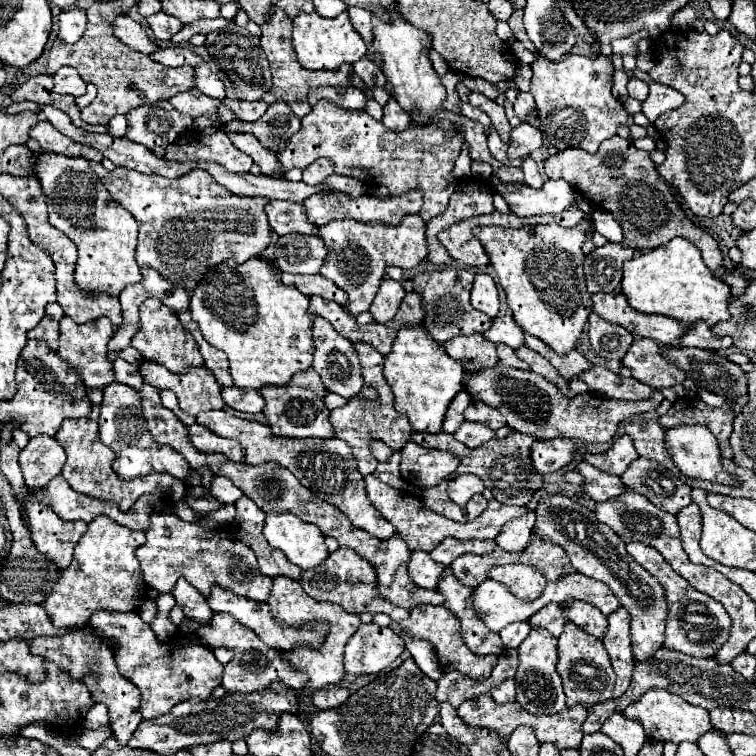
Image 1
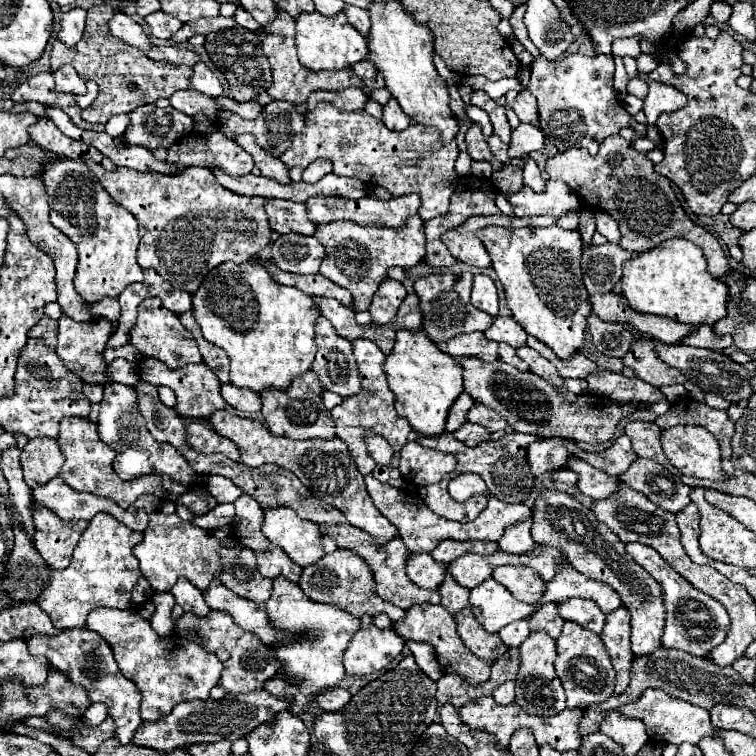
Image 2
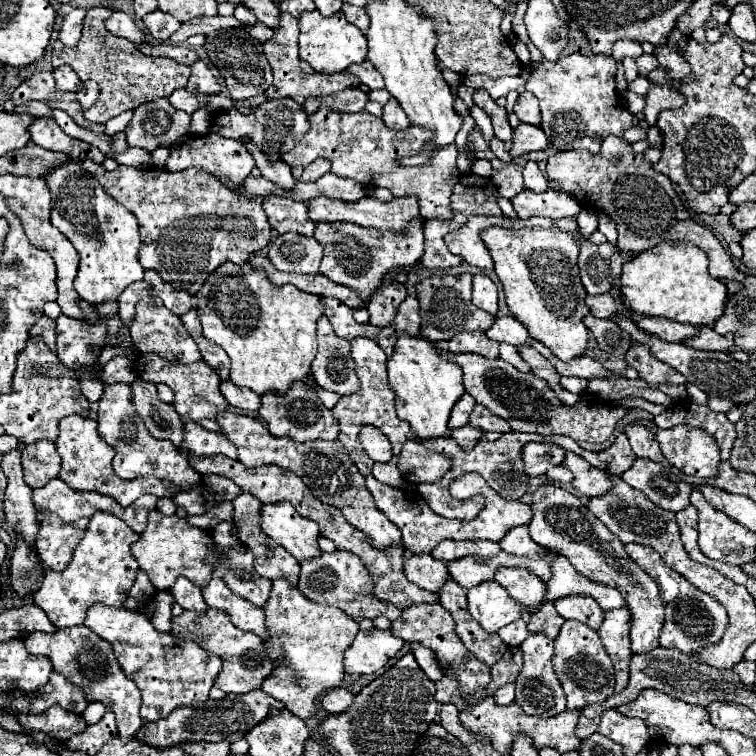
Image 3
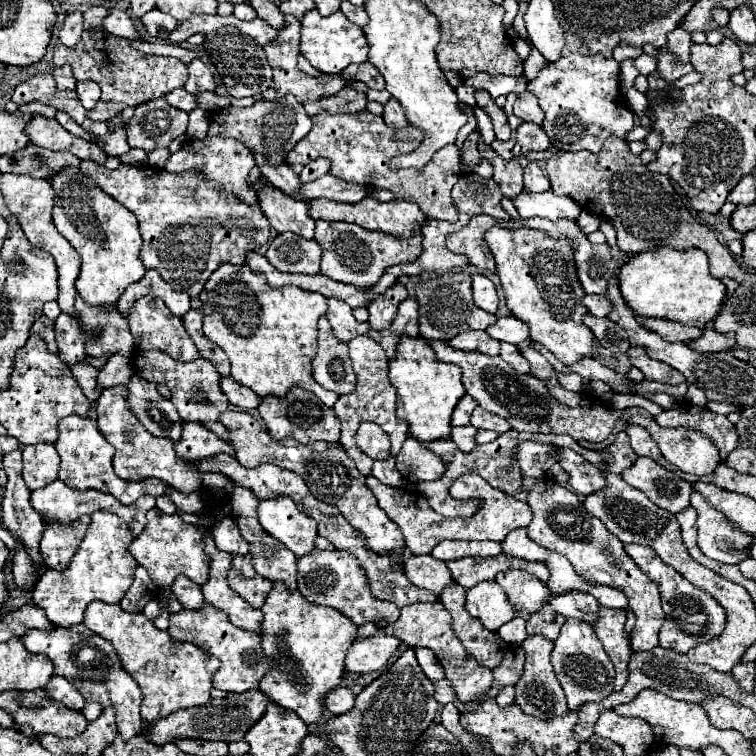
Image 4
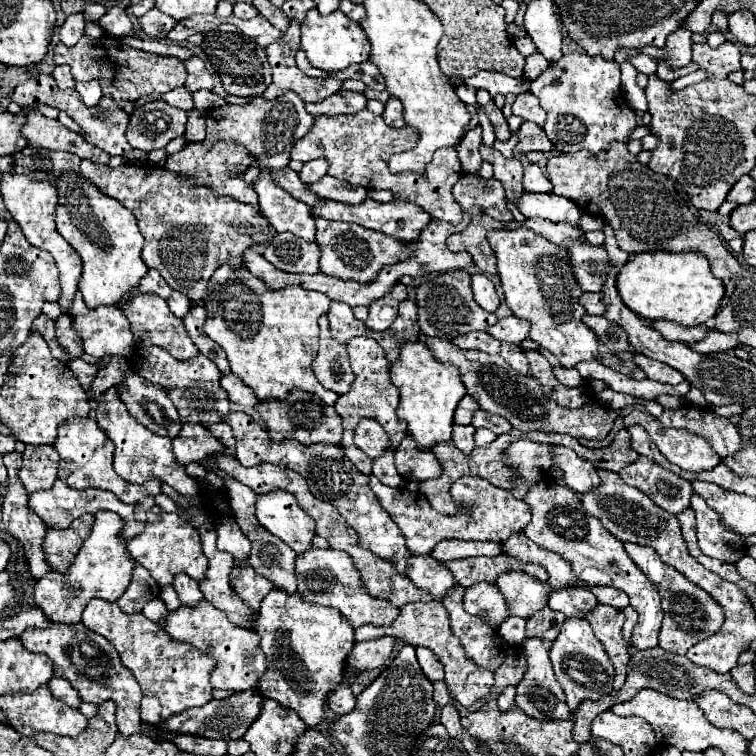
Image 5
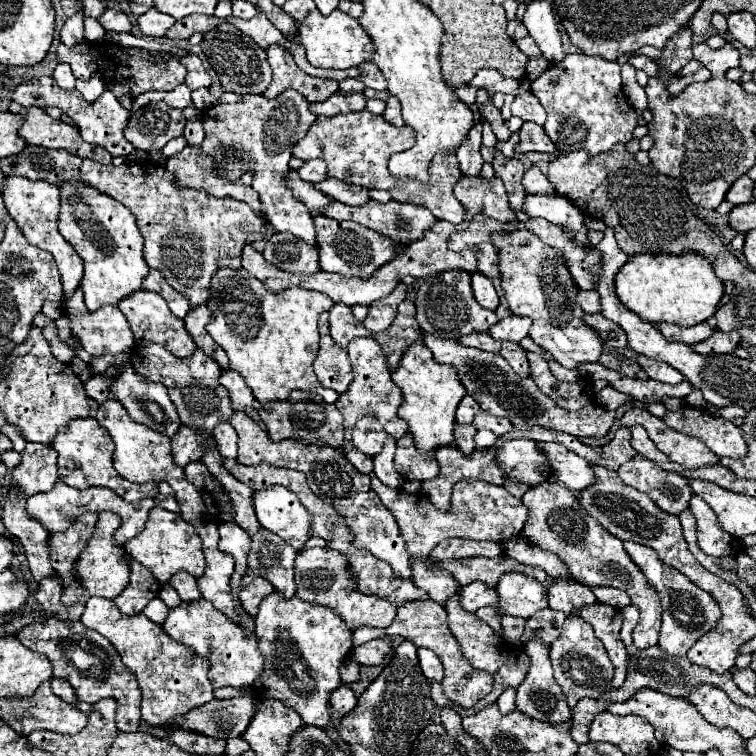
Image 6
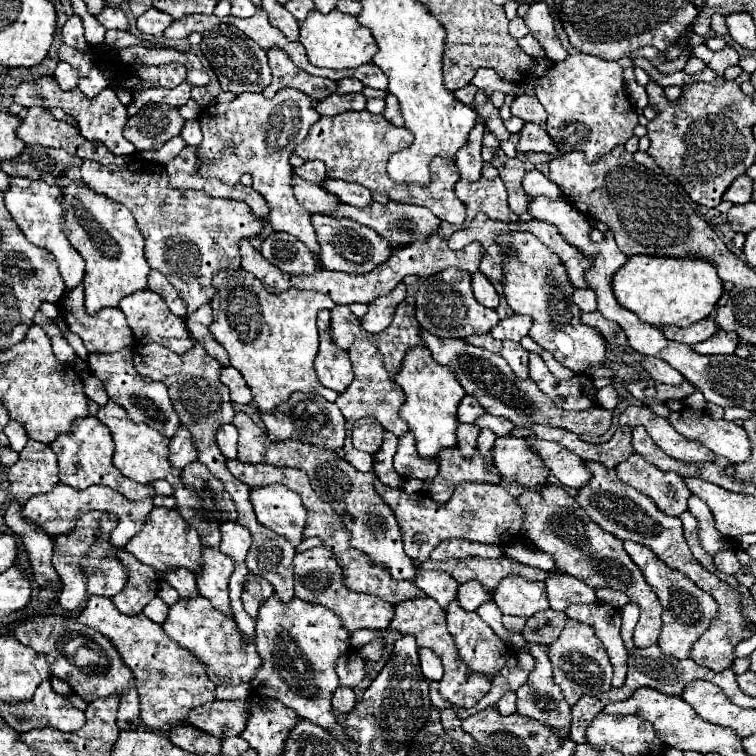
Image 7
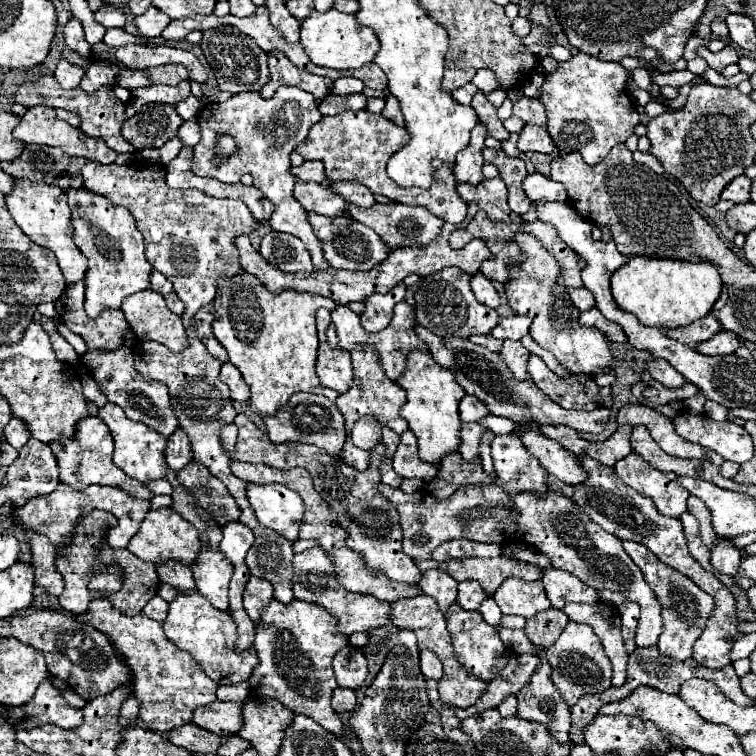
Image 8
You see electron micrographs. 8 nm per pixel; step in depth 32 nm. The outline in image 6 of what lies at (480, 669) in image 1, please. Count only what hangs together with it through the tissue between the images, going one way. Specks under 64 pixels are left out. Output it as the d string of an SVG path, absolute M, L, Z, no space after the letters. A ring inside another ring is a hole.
M414 600L414 602L406 602L398 608L398 614L394 618L394 622L388 628L371 628L360 627L352 634L353 647L364 644L370 640L381 638L384 635L400 636L404 640L412 640L418 648L430 648L444 664L444 692L448 696L448 700L460 704L462 708L472 708L480 698L484 698L490 690L492 690L492 676L488 672L476 672L476 668L472 668L472 664L468 664L468 660L462 658L460 646L456 644L456 638L452 636L450 628L448 628L448 614L444 610L442 604L436 604L434 600Z

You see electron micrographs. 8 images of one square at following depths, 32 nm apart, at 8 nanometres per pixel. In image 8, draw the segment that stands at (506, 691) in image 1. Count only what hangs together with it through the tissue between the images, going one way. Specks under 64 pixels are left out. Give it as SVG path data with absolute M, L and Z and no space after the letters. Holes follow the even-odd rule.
M506 696L506 700L500 702L498 712L506 718L506 716L514 716L516 714L516 696Z

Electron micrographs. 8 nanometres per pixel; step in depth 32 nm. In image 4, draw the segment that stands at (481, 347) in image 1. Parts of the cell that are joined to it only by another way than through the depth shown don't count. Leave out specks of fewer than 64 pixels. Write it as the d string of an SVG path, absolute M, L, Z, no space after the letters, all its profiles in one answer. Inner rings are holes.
M474 330L474 332L460 332L460 336L454 336L448 346L454 350L472 350L472 352L482 352L488 356L496 356L500 352L500 342L492 340L486 332Z

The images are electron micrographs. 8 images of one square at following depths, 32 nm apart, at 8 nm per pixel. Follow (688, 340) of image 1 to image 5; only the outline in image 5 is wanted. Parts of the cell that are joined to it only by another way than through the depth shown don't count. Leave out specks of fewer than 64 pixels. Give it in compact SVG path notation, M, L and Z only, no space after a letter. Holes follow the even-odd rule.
M708 330L708 336L696 344L690 344L700 354L710 354L710 352L730 352L738 346L738 336L732 334L720 334L718 330Z

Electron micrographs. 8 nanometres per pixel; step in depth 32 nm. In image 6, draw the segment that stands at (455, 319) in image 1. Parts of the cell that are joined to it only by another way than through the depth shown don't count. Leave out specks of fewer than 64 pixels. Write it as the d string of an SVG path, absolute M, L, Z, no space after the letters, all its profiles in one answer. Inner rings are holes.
M448 270L432 276L430 280L424 280L416 292L416 320L424 334L432 334L438 338L460 338L470 332L488 332L490 326L498 322L496 314L492 310L482 308L470 288L470 274L464 270Z

